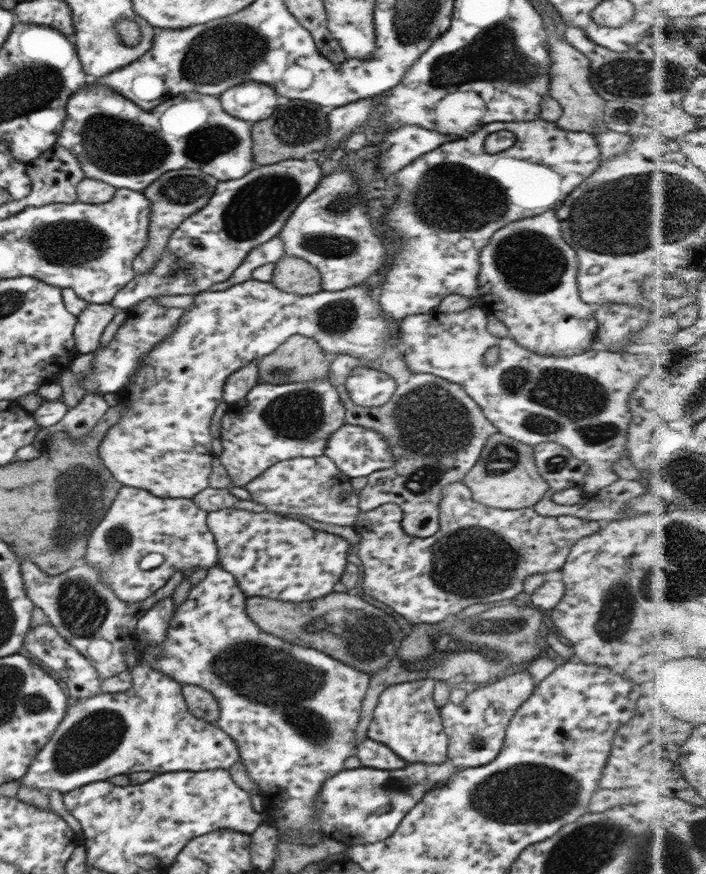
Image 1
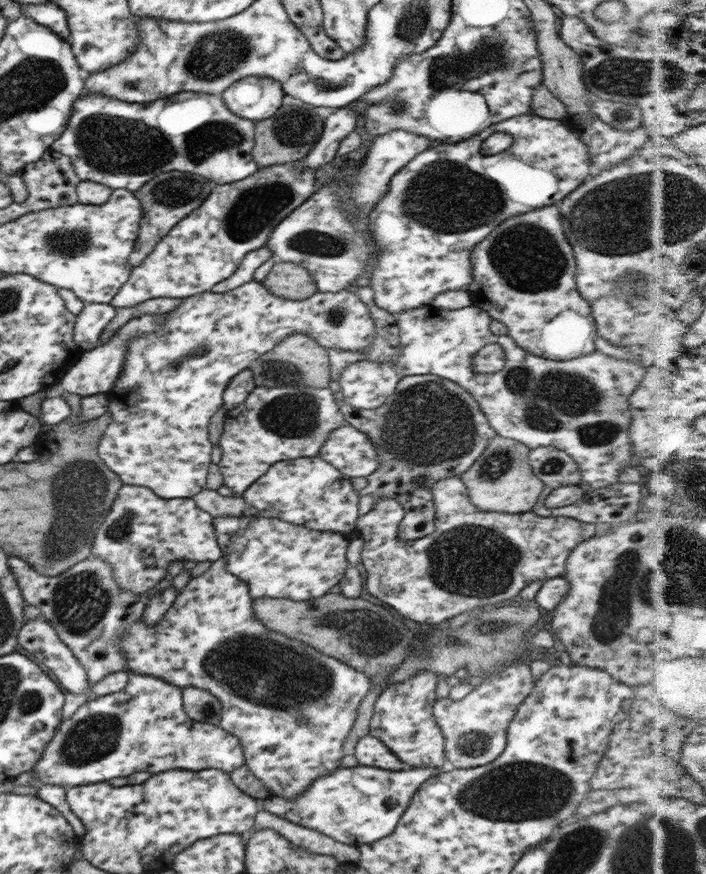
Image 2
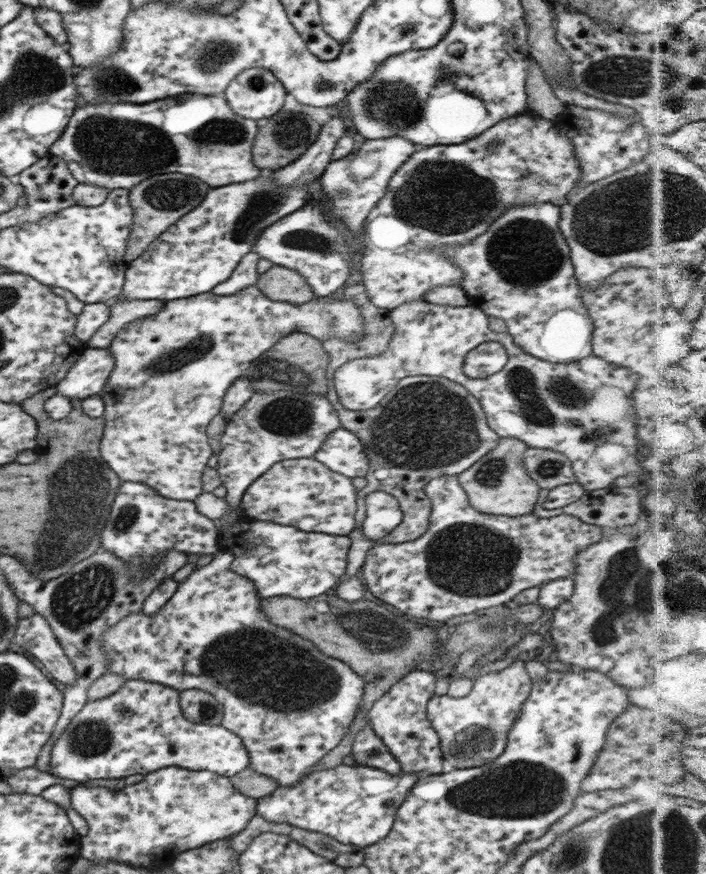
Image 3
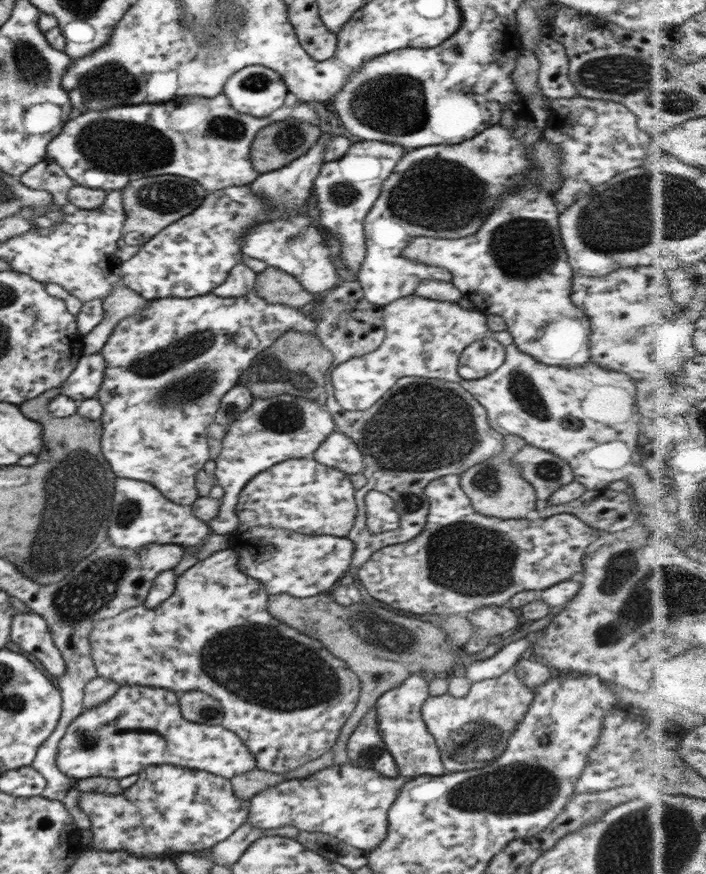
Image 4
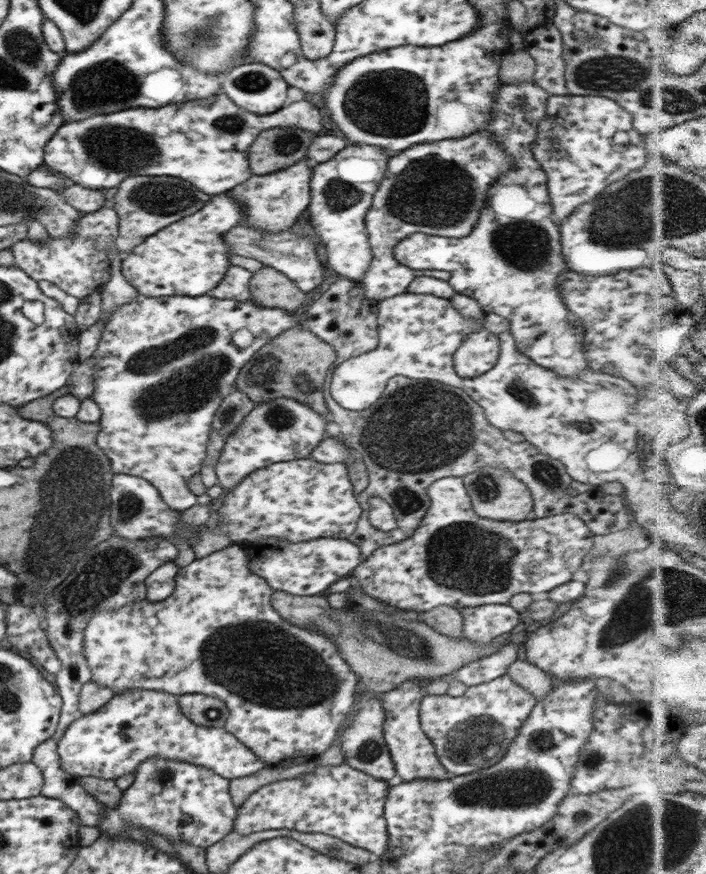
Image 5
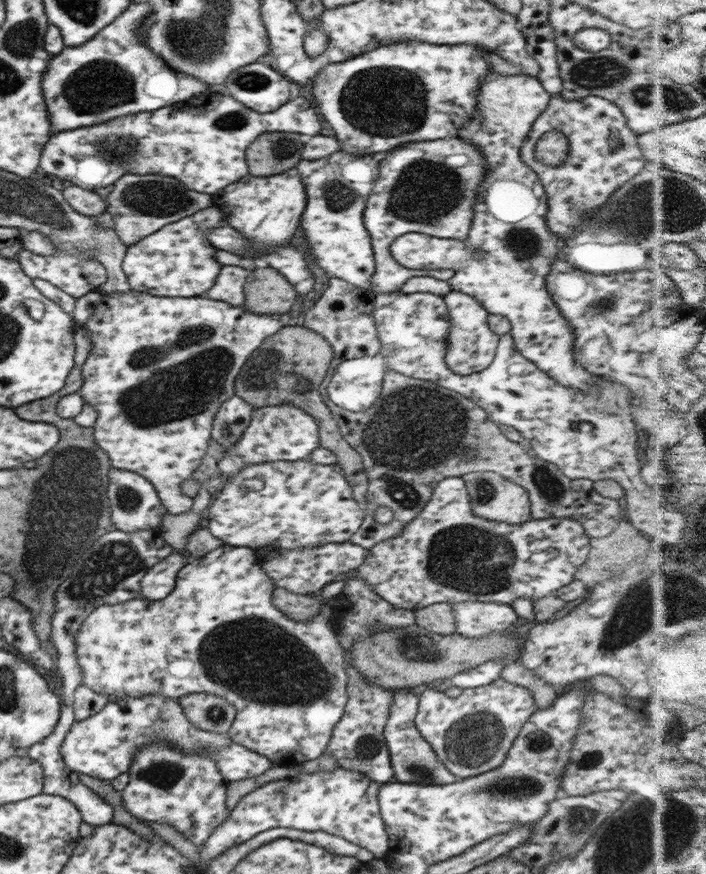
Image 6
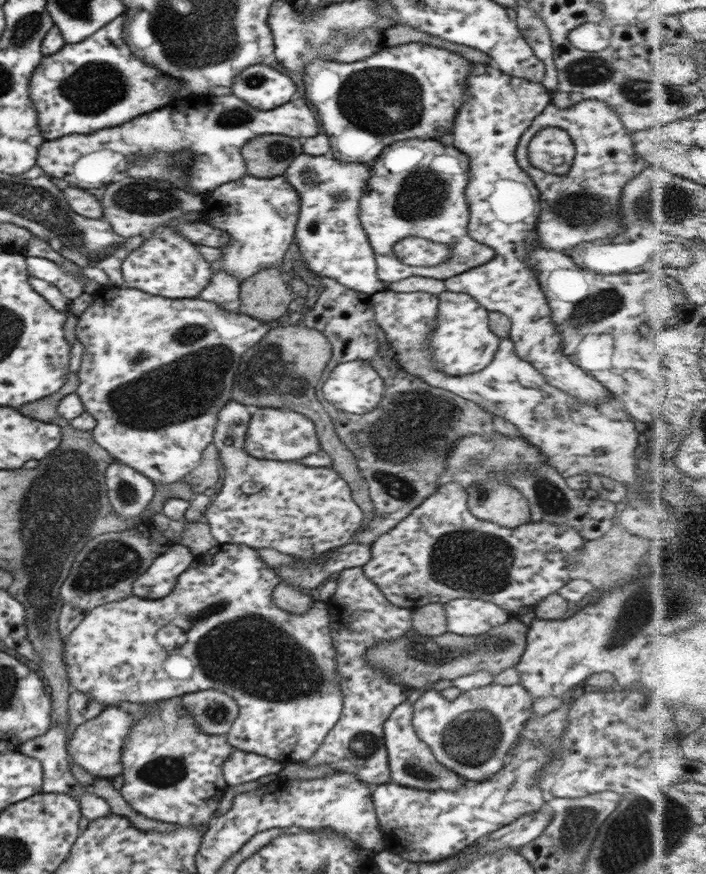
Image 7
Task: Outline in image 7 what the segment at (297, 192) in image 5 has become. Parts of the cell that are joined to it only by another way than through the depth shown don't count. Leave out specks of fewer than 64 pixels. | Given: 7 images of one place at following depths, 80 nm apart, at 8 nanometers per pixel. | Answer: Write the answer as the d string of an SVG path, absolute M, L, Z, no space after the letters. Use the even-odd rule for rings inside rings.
M246 174L207 192L201 211L207 214L205 223L228 236L228 241L218 248L221 260L210 264L212 270L227 271L227 275L242 281L261 270L278 267L285 250L294 240L300 206L299 195L282 175L260 179Z

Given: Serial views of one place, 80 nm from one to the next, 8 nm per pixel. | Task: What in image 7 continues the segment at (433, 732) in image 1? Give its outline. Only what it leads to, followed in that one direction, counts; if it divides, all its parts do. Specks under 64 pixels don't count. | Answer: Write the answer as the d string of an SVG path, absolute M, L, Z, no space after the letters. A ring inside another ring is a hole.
M404 700L389 713L382 724L383 745L389 769L389 780L393 784L418 788L419 790L455 790L465 779L435 760L431 750L414 733L411 726L412 704Z

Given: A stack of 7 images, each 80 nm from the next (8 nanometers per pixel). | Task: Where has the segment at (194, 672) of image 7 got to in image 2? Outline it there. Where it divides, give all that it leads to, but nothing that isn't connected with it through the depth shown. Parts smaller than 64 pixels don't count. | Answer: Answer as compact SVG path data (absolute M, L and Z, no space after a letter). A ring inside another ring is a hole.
M221 556L210 563L209 568L199 576L190 577L190 579L180 588L175 595L171 608L163 614L163 620L159 620L153 627L147 627L143 624L141 617L135 622L131 622L119 640L119 649L124 652L123 671L135 675L145 675L161 679L180 689L185 687L200 688L210 692L219 702L222 712L218 726L227 731L231 736L239 740L241 750L244 756L244 765L256 776L269 790L271 795L294 799L300 792L303 792L311 784L313 779L318 776L325 776L339 768L339 760L343 757L343 740L353 721L355 720L360 700L366 695L370 688L369 679L363 676L361 672L343 664L340 660L325 656L311 646L289 640L287 636L281 636L277 632L269 632L263 624L259 624L251 612L251 598L247 594L247 584L243 584L236 576L226 571L226 558Z

